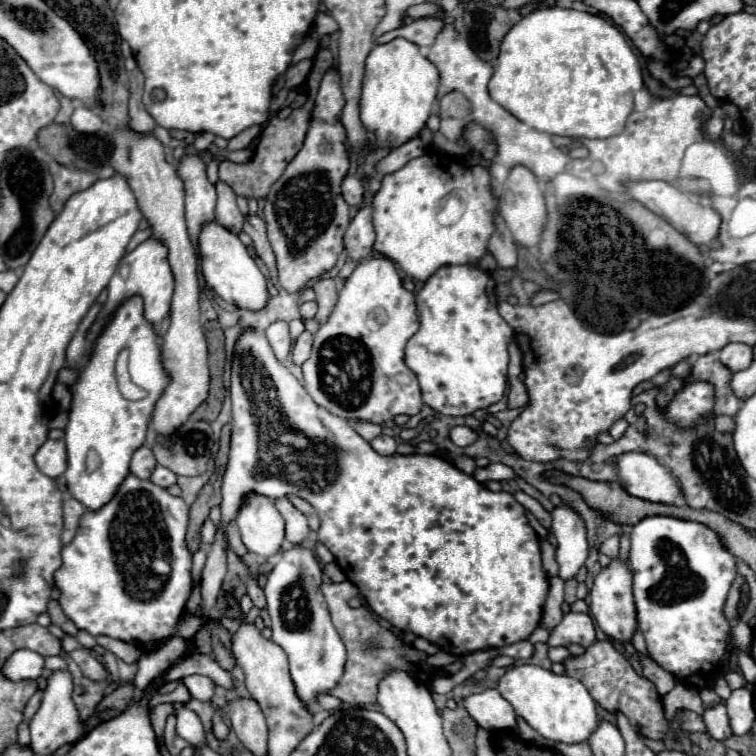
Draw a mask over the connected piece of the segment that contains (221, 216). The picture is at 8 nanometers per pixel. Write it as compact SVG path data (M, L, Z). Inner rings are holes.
M217 182L217 208L215 208L215 220L225 226L231 232L241 232L243 228L243 214L237 208L235 202L235 192L231 190L231 186L227 186L225 182Z

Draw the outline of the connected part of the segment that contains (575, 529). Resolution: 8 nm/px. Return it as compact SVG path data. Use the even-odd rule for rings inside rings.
M557 506L553 512L551 532L555 534L555 558L559 564L559 578L573 578L587 560L587 532L579 514L569 506Z

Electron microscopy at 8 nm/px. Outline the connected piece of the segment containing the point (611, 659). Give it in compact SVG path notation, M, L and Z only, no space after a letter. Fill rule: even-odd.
M609 640L593 642L585 650L585 654L563 660L563 666L567 676L583 682L583 686L589 690L589 694L601 708L609 710L611 714L619 714L619 712L625 714L631 726L645 738L651 738L651 740L667 738L669 722L663 716L663 702L655 684L639 676L629 664L629 660L619 650L615 650L615 646Z

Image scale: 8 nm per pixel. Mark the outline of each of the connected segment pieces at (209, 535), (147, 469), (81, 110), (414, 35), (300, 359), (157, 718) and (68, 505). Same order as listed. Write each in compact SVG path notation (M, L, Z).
M207 518L205 524L203 524L203 530L201 530L201 544L203 544L203 548L211 546L213 536L215 536L215 524L213 524L213 520Z
M141 446L131 458L131 474L135 474L141 480L149 480L155 466L157 466L155 456L151 454L151 450L147 446Z
M79 106L73 116L71 116L71 126L81 132L81 134L95 134L99 132L103 120L101 116L93 110L93 108L87 108L87 106Z
M419 18L415 22L411 22L409 26L401 26L397 30L391 30L387 34L383 34L381 38L377 38L377 44L383 42L391 42L393 38L401 36L405 40L415 42L417 46L431 46L437 38L437 34L445 28L445 22L437 20L437 18Z
M303 332L295 344L293 344L293 352L291 352L291 358L295 364L303 364L309 356L311 356L311 346L313 346L313 334L311 332Z
M159 704L159 706L155 706L155 708L149 712L151 726L153 726L155 734L157 734L159 744L163 744L163 728L165 728L165 720L167 720L169 714L173 714L173 706L171 706L171 704Z
M67 498L63 504L65 510L65 528L63 528L63 544L71 544L77 530L79 530L79 520L85 514L85 506L81 502L77 502L75 498Z

